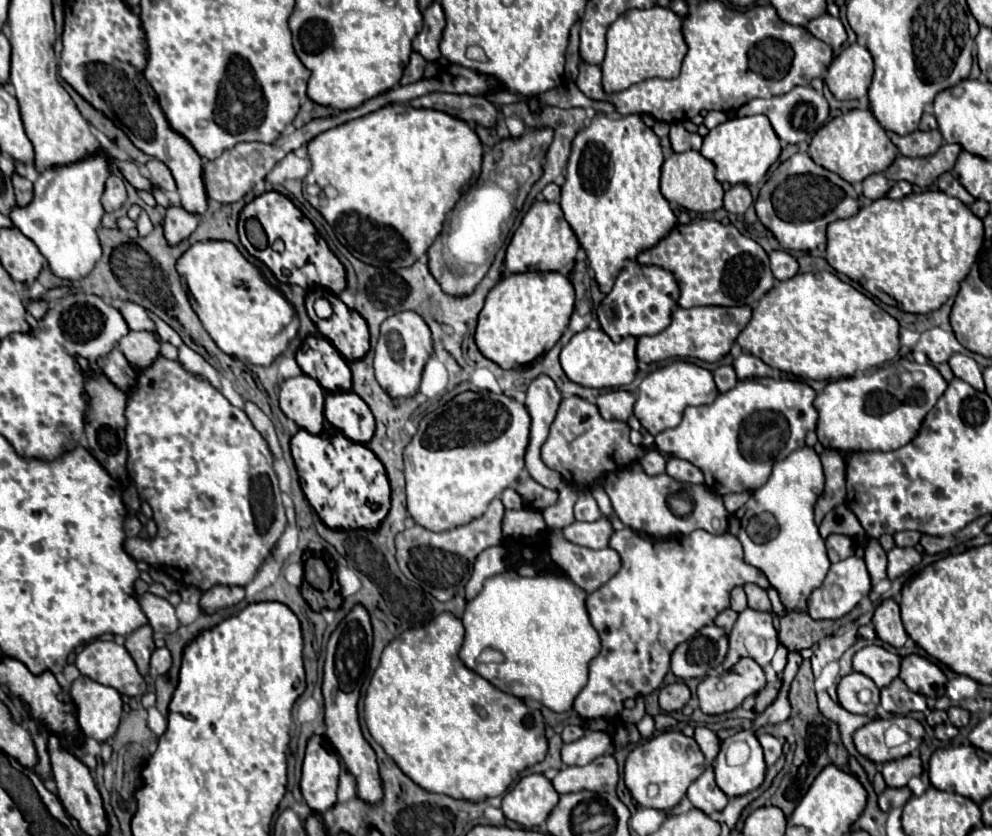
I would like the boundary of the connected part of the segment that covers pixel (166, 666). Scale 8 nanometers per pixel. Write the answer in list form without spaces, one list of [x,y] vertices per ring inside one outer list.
[[[158,648],[152,652],[152,660],[150,660],[150,676],[154,678],[156,674],[166,674],[172,666],[172,654],[168,648]]]

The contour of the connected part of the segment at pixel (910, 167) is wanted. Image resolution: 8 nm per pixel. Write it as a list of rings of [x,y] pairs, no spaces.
[[[944,144],[932,156],[924,156],[924,158],[898,156],[892,162],[892,166],[884,172],[884,176],[892,178],[894,182],[906,180],[916,186],[930,186],[942,172],[954,168],[960,150],[962,150],[960,144]]]

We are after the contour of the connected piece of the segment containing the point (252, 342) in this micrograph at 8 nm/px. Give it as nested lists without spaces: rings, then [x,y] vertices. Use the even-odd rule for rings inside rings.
[[[218,240],[196,242],[184,252],[176,268],[186,280],[188,296],[190,296],[190,304],[194,312],[198,314],[206,332],[210,334],[210,338],[218,344],[222,352],[256,366],[270,366],[288,348],[288,342],[296,338],[300,326],[290,326],[294,318],[292,304],[262,278],[260,270],[252,266],[232,242],[218,242]]]

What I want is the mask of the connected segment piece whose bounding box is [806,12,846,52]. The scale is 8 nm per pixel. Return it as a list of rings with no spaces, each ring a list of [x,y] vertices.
[[[828,12],[822,14],[822,16],[818,16],[818,18],[814,18],[814,20],[810,20],[806,28],[808,28],[816,38],[820,38],[822,42],[828,42],[836,52],[838,52],[838,50],[844,46],[844,42],[846,42],[846,30],[844,30],[840,18],[834,18],[834,16],[830,16]]]

